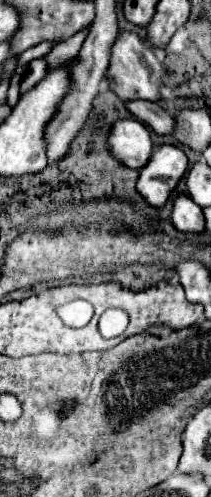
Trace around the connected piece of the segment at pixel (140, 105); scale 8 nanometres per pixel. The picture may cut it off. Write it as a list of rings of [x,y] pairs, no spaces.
[[[138,100],[138,102],[124,102],[124,106],[132,116],[136,116],[146,126],[150,126],[156,134],[172,134],[174,118],[158,104]]]

